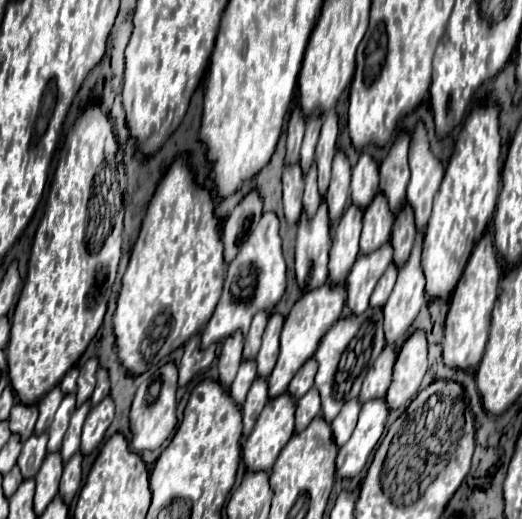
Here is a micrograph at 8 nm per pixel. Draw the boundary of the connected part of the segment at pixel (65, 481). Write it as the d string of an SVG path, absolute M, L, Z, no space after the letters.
M78 451L76 457L72 457L72 461L68 461L64 465L64 473L62 473L62 479L60 479L60 495L64 497L66 503L72 501L72 497L76 495L76 491L80 487L80 481L82 481L80 463L82 463L82 453Z

